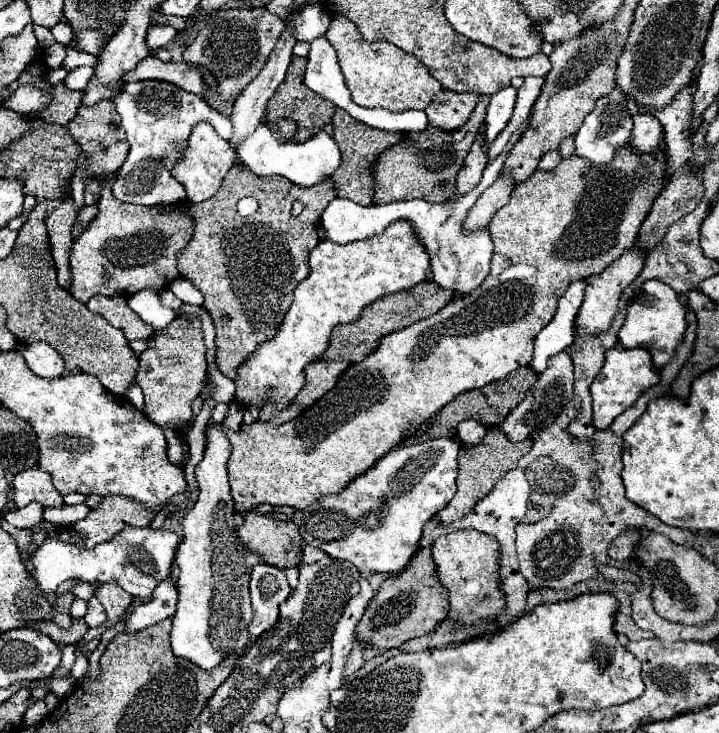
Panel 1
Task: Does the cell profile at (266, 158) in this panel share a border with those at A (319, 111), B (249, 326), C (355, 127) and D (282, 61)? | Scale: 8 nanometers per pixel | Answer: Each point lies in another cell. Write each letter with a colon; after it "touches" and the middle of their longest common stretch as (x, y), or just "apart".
A: touches (306, 139)
B: touches (282, 176)
C: touches (338, 152)
D: touches (248, 135)

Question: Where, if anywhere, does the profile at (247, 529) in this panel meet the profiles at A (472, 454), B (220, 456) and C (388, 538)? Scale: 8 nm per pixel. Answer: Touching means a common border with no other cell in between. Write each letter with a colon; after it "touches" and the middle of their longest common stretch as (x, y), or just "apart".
A: apart
B: touches (249, 546)
C: touches (298, 530)

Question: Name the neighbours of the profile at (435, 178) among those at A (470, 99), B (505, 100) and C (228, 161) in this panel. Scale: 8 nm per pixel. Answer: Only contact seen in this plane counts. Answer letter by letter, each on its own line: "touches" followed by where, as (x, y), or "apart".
A: touches (458, 127)
B: touches (485, 115)
C: apart

